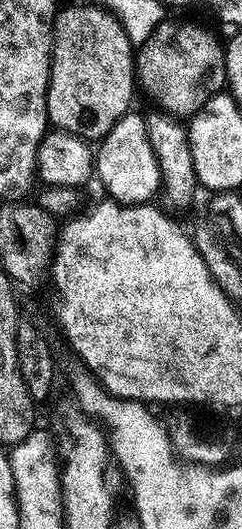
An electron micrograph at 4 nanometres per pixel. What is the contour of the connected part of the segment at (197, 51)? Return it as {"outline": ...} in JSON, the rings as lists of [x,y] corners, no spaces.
{"outline":[[[166,18],[140,45],[135,56],[135,76],[141,84],[158,100],[162,109],[173,114],[198,112],[209,101],[211,94],[217,94],[226,87],[225,49],[222,41],[217,41],[201,24],[188,24],[185,20]]]}

